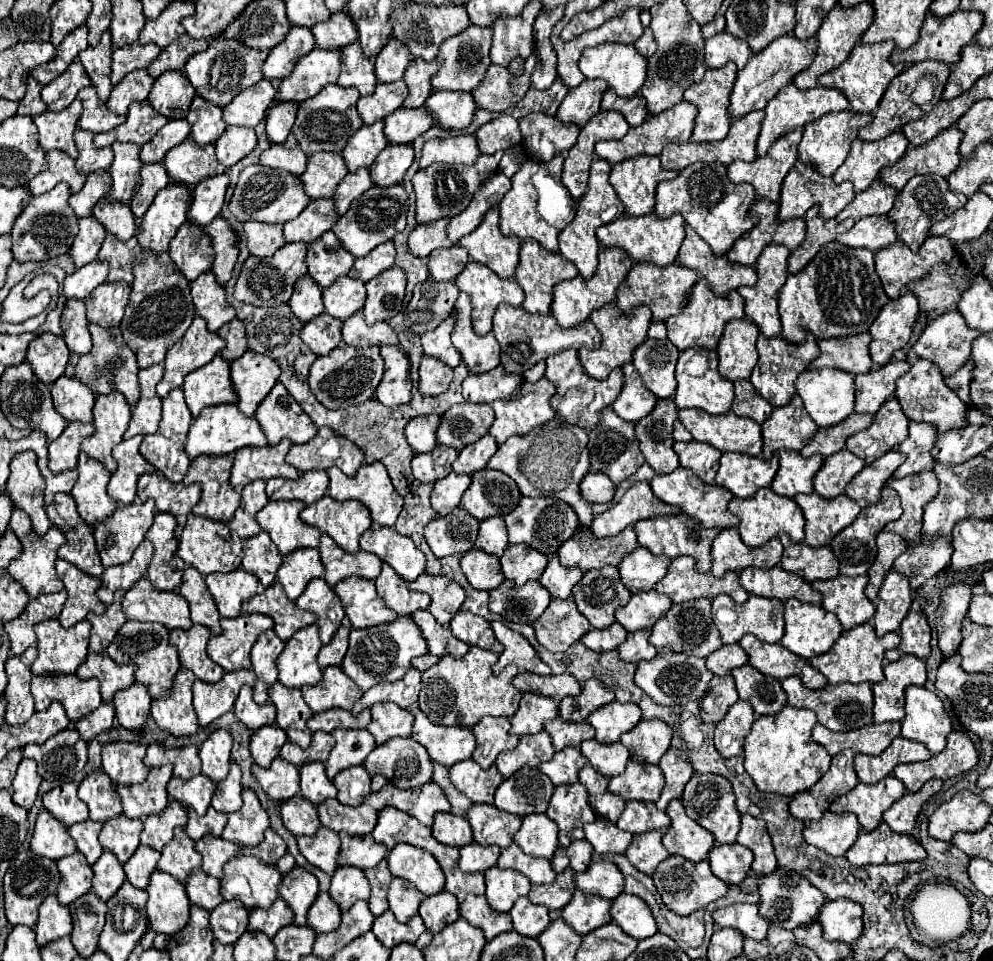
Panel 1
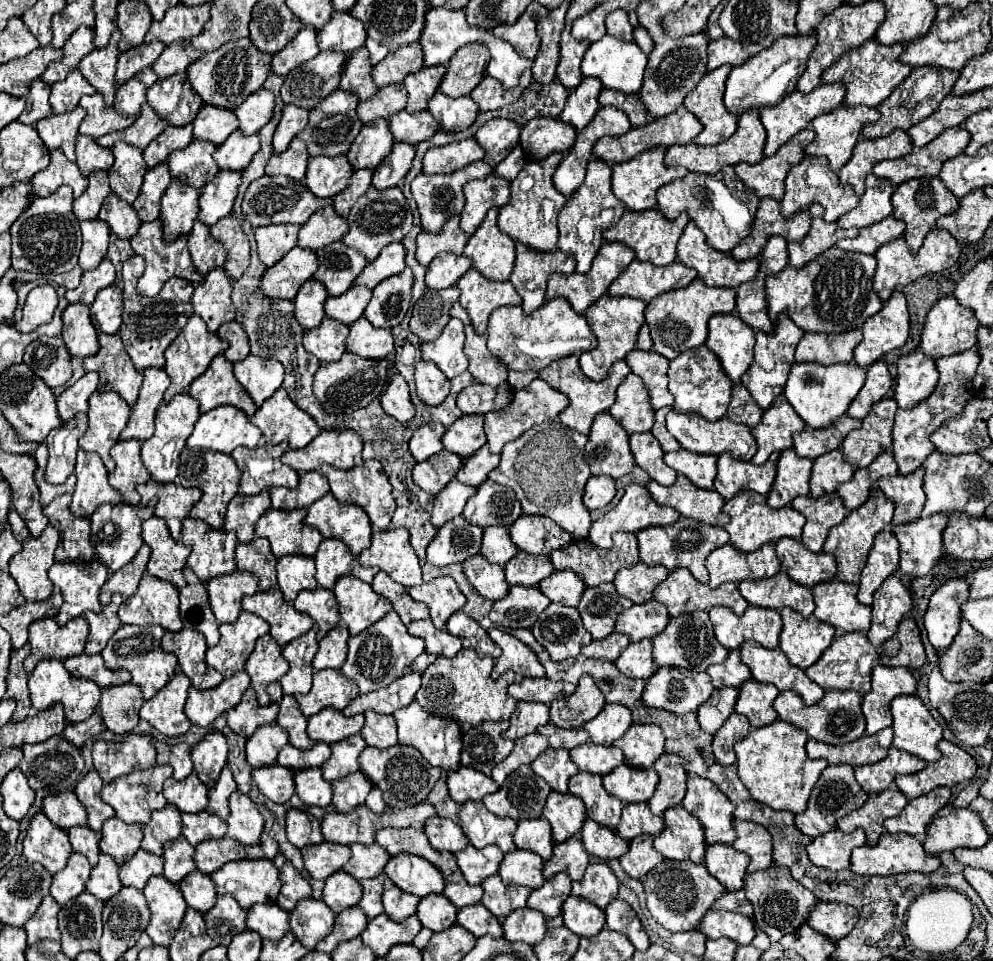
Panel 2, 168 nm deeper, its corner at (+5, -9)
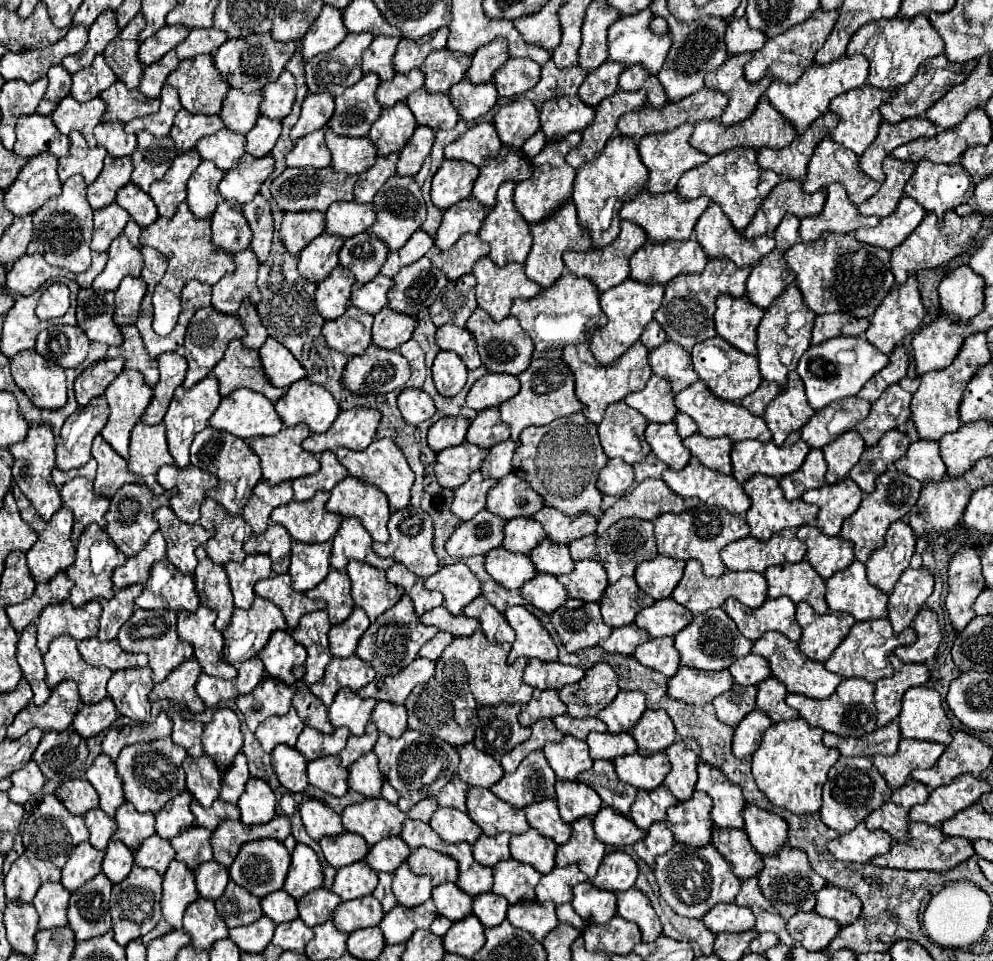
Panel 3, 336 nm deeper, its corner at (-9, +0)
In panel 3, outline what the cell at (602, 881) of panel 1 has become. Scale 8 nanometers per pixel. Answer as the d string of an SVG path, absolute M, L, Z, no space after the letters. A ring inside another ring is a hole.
M613 851L605 855L605 859L599 865L599 871L595 879L591 881L595 887L605 891L625 891L635 885L637 879L637 863L631 859L631 855L623 851Z

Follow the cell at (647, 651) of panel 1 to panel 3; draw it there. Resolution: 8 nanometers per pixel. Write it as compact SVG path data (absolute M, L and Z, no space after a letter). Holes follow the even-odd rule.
M659 637L659 639L649 639L647 643L639 645L635 651L635 659L665 677L673 677L681 665L679 651L673 645L673 637Z

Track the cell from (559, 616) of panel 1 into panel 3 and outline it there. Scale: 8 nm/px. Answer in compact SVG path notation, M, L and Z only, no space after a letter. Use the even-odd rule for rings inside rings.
M567 599L567 603L551 615L551 623L569 653L595 647L611 633L611 627L601 619L599 605L579 599Z

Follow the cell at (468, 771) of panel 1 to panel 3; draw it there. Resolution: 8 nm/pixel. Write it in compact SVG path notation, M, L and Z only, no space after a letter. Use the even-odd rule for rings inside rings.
M473 743L461 745L457 747L459 755L461 755L461 763L459 763L459 779L465 781L471 787L491 787L493 783L497 783L505 771L501 767L499 761L495 761L491 755L475 749Z

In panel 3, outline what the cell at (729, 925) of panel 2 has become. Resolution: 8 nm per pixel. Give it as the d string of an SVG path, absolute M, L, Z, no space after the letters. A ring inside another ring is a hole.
M719 903L705 913L703 923L713 933L741 933L755 927L755 917L747 907L739 907L735 903Z

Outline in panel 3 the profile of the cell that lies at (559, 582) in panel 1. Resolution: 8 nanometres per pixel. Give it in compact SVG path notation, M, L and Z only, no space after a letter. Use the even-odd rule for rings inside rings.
M591 559L579 561L575 565L575 571L567 575L559 575L557 579L565 585L569 597L581 599L581 601L601 601L609 587L603 565Z

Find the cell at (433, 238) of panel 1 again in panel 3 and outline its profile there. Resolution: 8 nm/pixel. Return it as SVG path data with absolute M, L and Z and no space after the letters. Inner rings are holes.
M469 197L467 201L459 201L459 205L453 205L443 213L441 227L437 229L437 247L439 249L451 249L461 235L465 233L477 233L487 211L479 201Z

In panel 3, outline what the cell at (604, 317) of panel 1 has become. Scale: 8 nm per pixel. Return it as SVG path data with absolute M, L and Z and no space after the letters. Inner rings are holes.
M625 279L619 287L601 293L601 309L607 315L607 325L597 329L591 337L591 353L603 365L619 359L635 341L639 341L645 325L653 319L653 313L663 301L663 285L643 285L635 279Z

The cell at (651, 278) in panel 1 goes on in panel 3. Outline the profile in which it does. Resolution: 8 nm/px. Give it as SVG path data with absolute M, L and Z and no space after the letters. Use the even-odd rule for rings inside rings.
M647 241L631 259L631 277L641 283L667 285L679 273L699 273L707 263L703 247L695 241Z

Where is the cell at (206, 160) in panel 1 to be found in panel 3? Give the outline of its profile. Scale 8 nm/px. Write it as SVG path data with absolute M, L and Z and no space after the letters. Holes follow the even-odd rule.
M221 129L215 135L207 135L197 141L197 151L201 159L213 161L219 169L227 171L233 169L239 159L245 155L245 141L243 135L233 133L229 129Z

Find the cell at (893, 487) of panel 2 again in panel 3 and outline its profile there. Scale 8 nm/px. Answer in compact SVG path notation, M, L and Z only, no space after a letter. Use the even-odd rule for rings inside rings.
M923 439L911 443L905 457L895 461L895 467L919 481L939 481L947 471L939 453L939 443Z

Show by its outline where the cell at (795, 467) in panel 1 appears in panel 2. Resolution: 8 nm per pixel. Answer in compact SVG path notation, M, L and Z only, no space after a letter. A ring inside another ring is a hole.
M785 450L777 462L777 476L771 492L767 494L767 504L771 508L783 508L791 504L797 496L809 494L809 474L813 460L799 458L795 450Z

